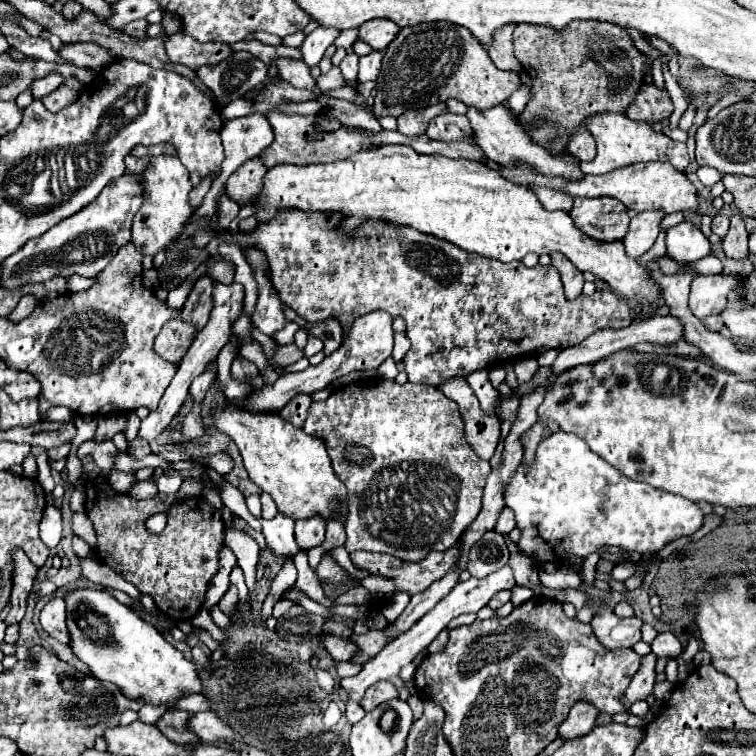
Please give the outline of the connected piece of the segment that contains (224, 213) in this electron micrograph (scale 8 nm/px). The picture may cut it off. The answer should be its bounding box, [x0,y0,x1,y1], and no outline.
[219,196,240,226]

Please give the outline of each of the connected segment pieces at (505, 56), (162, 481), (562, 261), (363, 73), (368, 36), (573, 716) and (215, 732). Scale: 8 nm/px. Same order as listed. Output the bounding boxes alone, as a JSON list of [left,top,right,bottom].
[[487,24,523,74],[155,474,183,494],[551,252,583,298],[359,52,383,82],[359,20,401,50],[557,702,599,740],[187,710,239,744]]

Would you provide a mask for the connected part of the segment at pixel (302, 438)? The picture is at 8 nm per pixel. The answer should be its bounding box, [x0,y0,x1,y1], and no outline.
[213,406,347,522]

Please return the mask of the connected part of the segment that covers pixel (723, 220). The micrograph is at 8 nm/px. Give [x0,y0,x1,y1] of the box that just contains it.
[711,214,729,238]

